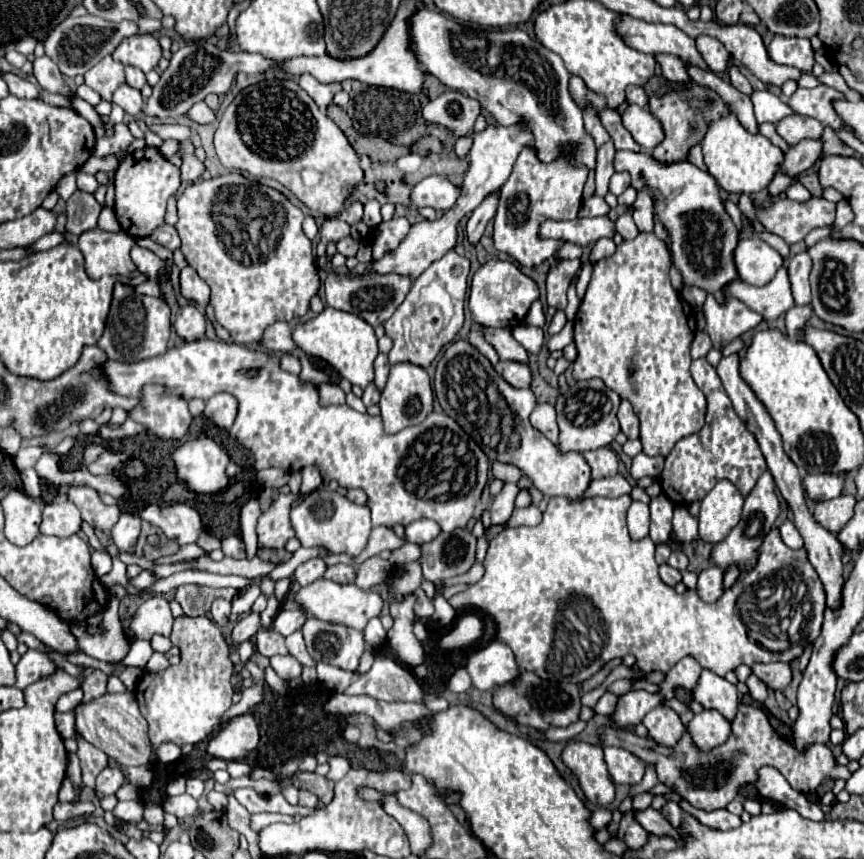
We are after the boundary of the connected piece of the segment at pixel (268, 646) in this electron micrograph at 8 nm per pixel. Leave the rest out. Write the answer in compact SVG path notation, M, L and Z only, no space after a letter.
M264 630L258 634L258 652L268 658L274 654L289 655L284 644L284 636L276 630Z

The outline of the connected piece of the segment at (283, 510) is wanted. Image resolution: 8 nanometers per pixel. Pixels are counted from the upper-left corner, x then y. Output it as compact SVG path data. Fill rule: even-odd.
M280 494L268 512L258 518L258 542L264 548L284 548L284 544L295 536L290 526L290 508L298 500L295 494Z

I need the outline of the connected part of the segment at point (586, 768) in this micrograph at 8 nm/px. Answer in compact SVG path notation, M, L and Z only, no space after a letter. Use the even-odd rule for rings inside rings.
M568 742L562 750L562 762L578 776L586 798L598 806L614 800L614 782L608 776L602 746L586 742Z

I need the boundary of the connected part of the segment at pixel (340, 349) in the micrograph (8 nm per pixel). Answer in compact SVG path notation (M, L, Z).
M326 306L314 318L296 324L296 328L292 330L292 338L300 350L304 350L308 356L326 360L330 366L338 370L342 378L348 378L352 384L364 388L368 382L374 380L374 358L378 356L378 340L374 328L366 320L350 312Z

